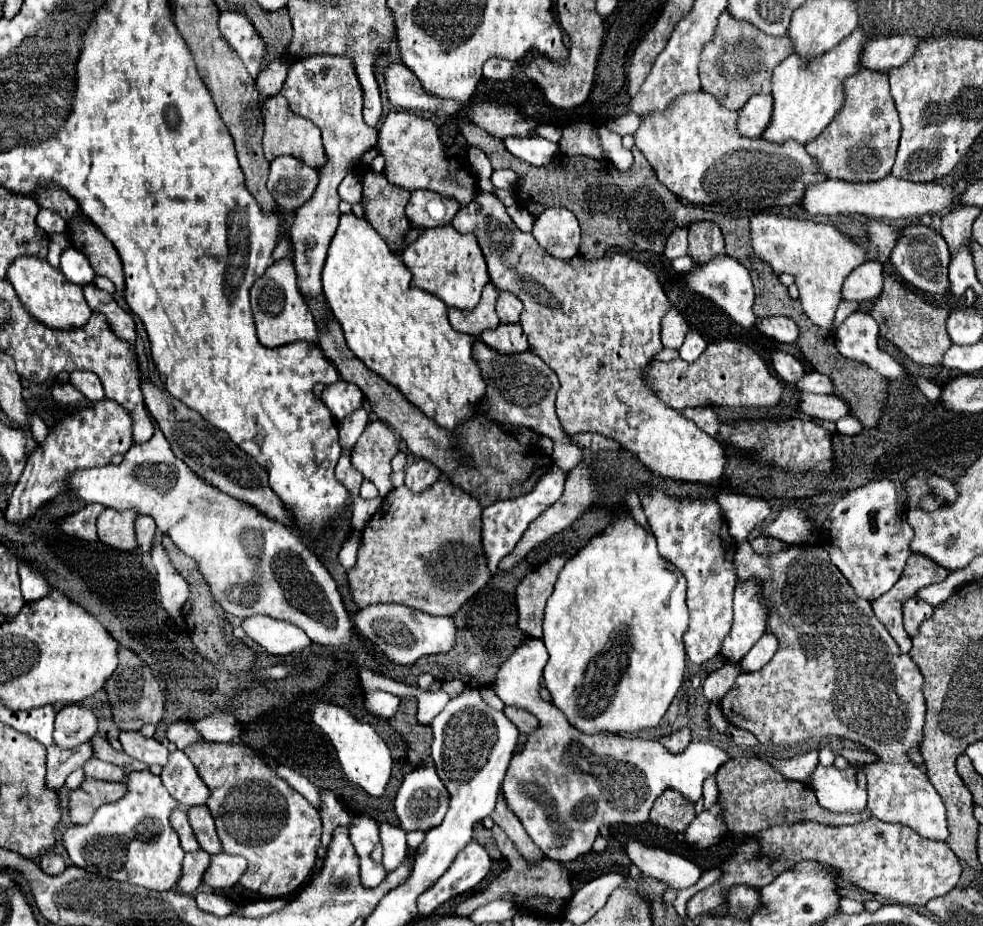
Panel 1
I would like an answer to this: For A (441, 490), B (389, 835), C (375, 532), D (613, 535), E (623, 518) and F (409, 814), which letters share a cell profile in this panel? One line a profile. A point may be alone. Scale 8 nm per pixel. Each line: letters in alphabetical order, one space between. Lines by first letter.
A C
B
D E
F

